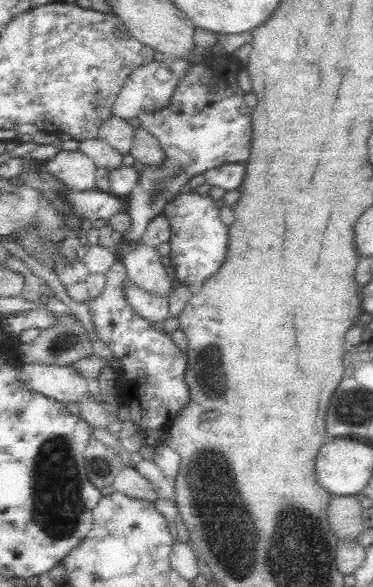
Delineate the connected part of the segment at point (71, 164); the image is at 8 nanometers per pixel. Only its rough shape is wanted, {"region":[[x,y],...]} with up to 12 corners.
{"region":[[77,149],[47,159],[70,188],[94,188],[98,167]]}

